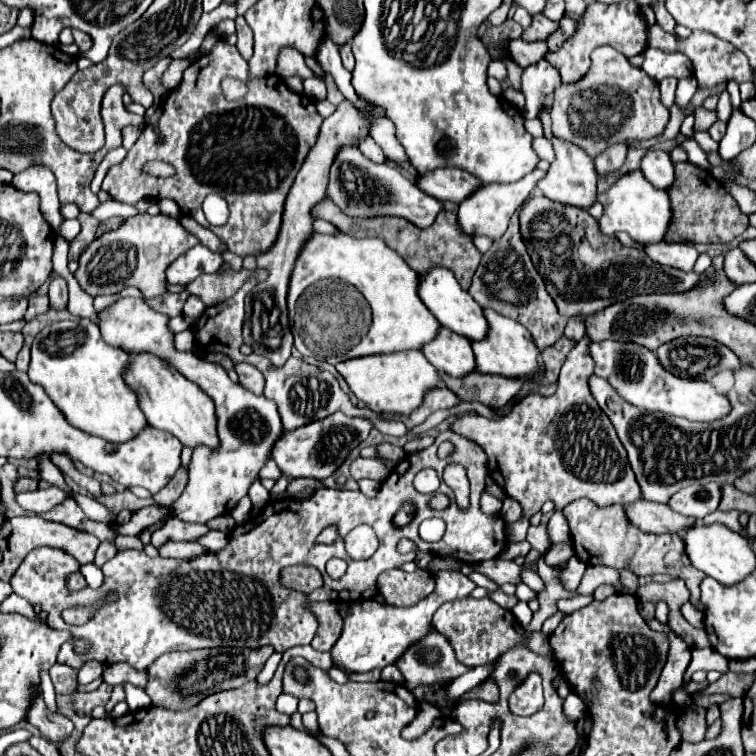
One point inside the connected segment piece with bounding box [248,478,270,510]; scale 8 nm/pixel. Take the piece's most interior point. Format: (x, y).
(258, 494)

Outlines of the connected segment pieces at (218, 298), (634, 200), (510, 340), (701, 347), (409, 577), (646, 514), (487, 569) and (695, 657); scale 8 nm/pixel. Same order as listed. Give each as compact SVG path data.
M240 270L240 272L226 272L226 274L202 274L198 276L194 282L190 282L186 286L186 290L190 294L196 294L202 298L202 302L206 306L216 306L224 300L228 300L230 296L236 294L236 290L242 286L242 282L250 276L256 276L258 280L264 280L266 272L264 270L256 270L254 274L248 270Z
M630 172L626 176L620 176L616 184L612 184L604 194L598 196L598 202L604 206L604 216L598 220L600 234L612 236L618 230L624 230L636 240L638 244L658 244L664 240L666 230L672 222L672 204L666 192L660 192L648 184L648 180L642 176L642 172Z
M484 310L484 316L490 324L490 332L488 332L488 340L482 342L472 342L472 348L476 352L476 360L478 360L478 372L482 374L496 374L496 376L504 376L504 378L534 378L538 374L538 378L544 376L546 368L544 364L538 360L540 358L540 350L532 340L532 334L516 320L512 318L504 318L494 310Z
M678 338L656 350L664 370L680 378L712 380L720 370L738 370L740 360L724 344L708 338Z
M386 570L378 576L378 588L392 606L412 606L432 592L434 576L428 570L408 574L404 570Z
M638 500L626 506L626 512L632 524L652 534L672 534L672 532L678 534L678 532L686 532L696 524L696 518L680 516L668 504L658 504L648 500Z
M492 558L492 560L486 560L486 562L480 562L476 566L476 572L484 574L486 578L490 578L494 584L502 586L504 582L510 582L510 584L520 584L522 582L522 570L532 570L532 572L538 572L536 568L538 562L534 562L532 566L518 566L516 562L512 560L500 560L500 558Z
M694 648L692 650L692 660L690 660L690 666L688 670L684 672L684 682L690 680L690 676L696 672L696 670L704 670L704 672L710 672L710 670L718 670L722 674L728 672L728 658L720 656L714 648Z

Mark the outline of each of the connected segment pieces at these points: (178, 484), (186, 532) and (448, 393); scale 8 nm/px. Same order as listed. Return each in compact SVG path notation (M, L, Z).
M181 466L172 480L157 494L153 496L156 503L169 508L182 494L188 480L188 473Z
M168 518L168 524L164 524L164 528L152 532L152 546L160 548L170 540L172 542L194 542L208 532L210 528L206 524L188 524L178 518Z
M442 386L442 388L438 388L436 392L430 392L430 394L428 394L428 398L424 400L424 408L416 410L416 416L412 416L412 420L402 420L402 422L404 422L408 428L412 428L412 426L416 426L416 424L422 424L428 414L432 414L432 412L436 412L436 410L452 408L452 406L456 406L458 402L460 402L458 396L456 396L452 390L448 390L446 386Z

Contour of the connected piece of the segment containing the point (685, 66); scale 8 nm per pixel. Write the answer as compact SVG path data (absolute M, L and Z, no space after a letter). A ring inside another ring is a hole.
M646 50L644 52L646 60L642 70L648 76L654 78L666 78L666 76L674 76L676 80L682 78L692 78L692 62L684 56L684 54L664 54L660 50Z

